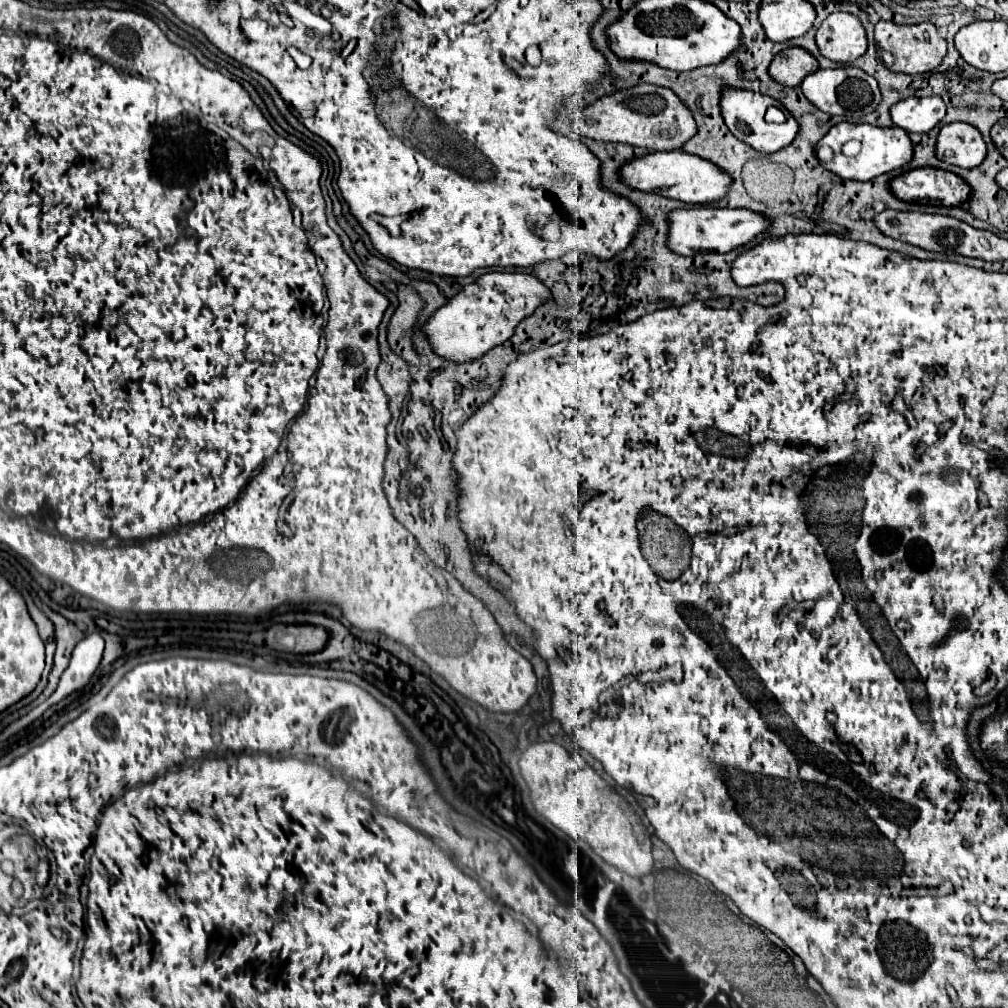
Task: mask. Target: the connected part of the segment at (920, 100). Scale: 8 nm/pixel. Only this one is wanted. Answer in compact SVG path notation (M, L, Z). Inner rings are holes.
M908 97L890 107L892 123L906 133L928 133L946 115L946 105L940 97Z

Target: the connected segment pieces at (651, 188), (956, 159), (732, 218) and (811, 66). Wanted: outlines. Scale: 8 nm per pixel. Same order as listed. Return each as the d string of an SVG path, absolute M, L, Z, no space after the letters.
M680 149L670 151L670 153L648 153L642 157L632 157L620 167L618 173L624 179L624 185L632 189L656 193L656 195L678 199L678 201L692 203L692 205L712 203L716 199L722 199L732 183L726 173L714 167L714 163L700 159L696 155L684 153Z
M948 123L938 133L934 153L944 163L972 169L984 161L986 143L978 129L966 123Z
M692 207L692 209L674 209L668 213L668 249L692 257L698 253L718 251L728 253L738 245L752 241L758 233L762 233L770 223L764 215L752 213L748 209L718 209L718 207Z
M790 47L780 51L770 63L770 77L786 87L798 87L808 73L818 69L818 61L800 47Z

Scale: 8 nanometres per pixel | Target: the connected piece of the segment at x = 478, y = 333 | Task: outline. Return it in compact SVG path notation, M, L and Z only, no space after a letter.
M484 273L436 309L422 331L438 357L466 363L510 339L516 325L548 301L552 301L550 289L532 273Z

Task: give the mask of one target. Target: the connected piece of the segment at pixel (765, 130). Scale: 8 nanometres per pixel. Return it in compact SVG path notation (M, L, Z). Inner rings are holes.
M722 87L722 97L720 97L720 109L722 109L722 117L726 121L726 127L730 129L730 133L734 137L738 137L740 141L752 145L756 151L760 153L774 153L786 145L792 143L792 139L796 137L798 133L798 123L794 121L794 117L782 107L782 103L774 101L772 97L768 95L762 95L762 93L754 93L754 91L748 91L748 89L734 89L734 87ZM768 105L776 105L778 109L784 111L786 115L786 121L784 123L768 123L764 119L766 115L766 109Z

